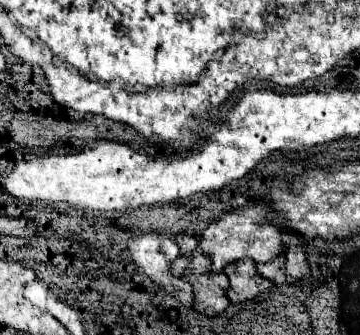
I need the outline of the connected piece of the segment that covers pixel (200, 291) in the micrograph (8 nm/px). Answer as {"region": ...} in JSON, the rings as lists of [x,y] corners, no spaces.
{"region":[[[193,270],[191,274],[187,274],[187,280],[193,286],[195,310],[199,314],[215,318],[227,310],[227,306],[229,306],[229,298],[227,298],[229,282],[227,282],[225,274],[217,274],[217,276],[207,278],[207,274],[203,270]]]}

